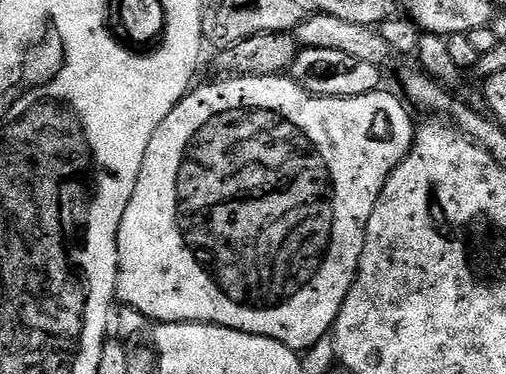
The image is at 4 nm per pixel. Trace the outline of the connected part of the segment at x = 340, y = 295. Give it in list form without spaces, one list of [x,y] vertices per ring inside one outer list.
[[[286,74],[266,75],[265,77],[244,75],[232,78],[228,83],[231,83],[228,87],[223,83],[207,83],[204,87],[196,86],[188,91],[187,96],[173,109],[173,113],[169,113],[169,117],[165,117],[165,121],[161,121],[157,133],[153,133],[153,141],[149,141],[149,149],[145,149],[145,161],[141,165],[141,173],[137,177],[137,185],[133,189],[133,197],[125,209],[125,217],[121,217],[119,236],[117,237],[119,272],[117,273],[115,298],[120,304],[124,303],[122,305],[124,308],[138,311],[144,320],[155,319],[154,322],[156,324],[211,323],[215,327],[228,327],[234,331],[244,331],[250,335],[263,335],[267,339],[272,339],[281,345],[285,345],[290,351],[304,353],[303,351],[309,350],[310,347],[317,346],[326,335],[328,338],[332,334],[337,317],[341,313],[341,305],[345,301],[349,289],[355,284],[355,276],[359,274],[359,262],[361,261],[363,246],[365,245],[365,229],[369,225],[369,217],[373,217],[373,209],[377,205],[377,197],[381,197],[381,189],[385,189],[385,181],[391,176],[393,169],[397,169],[399,162],[411,152],[411,147],[415,143],[417,123],[416,120],[411,120],[410,113],[412,114],[412,112],[409,110],[408,104],[398,94],[396,94],[397,96],[390,95],[387,89],[365,93],[361,97],[343,99],[339,95],[310,95],[300,83],[296,83],[294,79]]]

